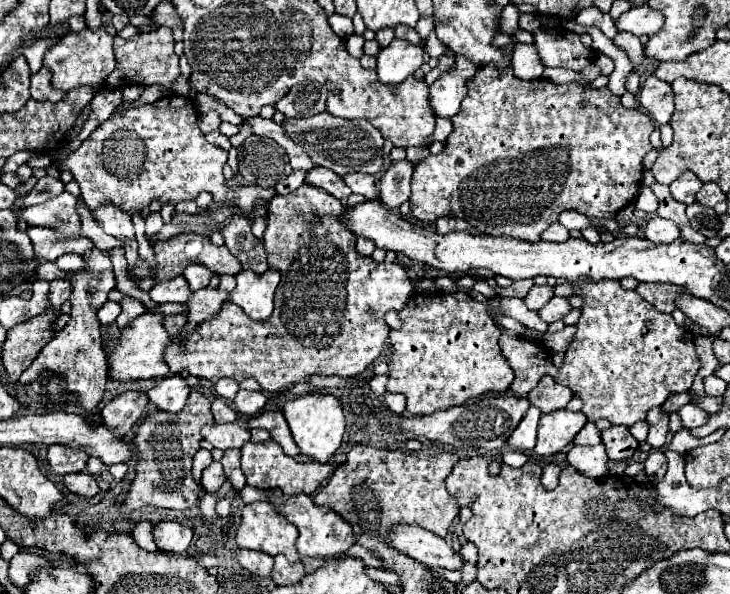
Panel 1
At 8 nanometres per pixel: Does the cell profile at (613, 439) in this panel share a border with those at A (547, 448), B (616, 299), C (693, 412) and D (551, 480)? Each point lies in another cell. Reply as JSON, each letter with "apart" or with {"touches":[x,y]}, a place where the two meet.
{"A":"apart","B":{"touches":[620,424]},"C":"apart","D":"apart"}

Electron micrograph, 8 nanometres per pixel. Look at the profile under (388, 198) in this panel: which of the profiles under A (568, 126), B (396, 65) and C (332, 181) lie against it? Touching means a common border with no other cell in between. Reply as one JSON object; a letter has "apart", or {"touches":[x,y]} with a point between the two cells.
{"A":{"touches":[410,182]},"B":"apart","C":"apart"}

